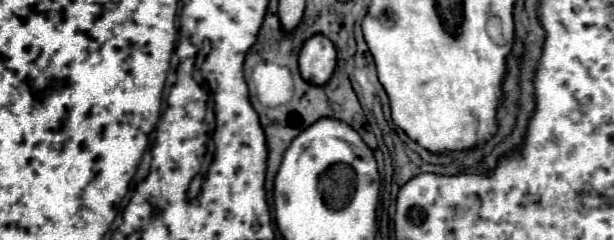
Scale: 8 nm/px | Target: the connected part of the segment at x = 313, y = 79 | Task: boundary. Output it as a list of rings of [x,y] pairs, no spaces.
[[[316,34],[300,50],[300,76],[310,84],[326,84],[336,68],[334,44]]]

